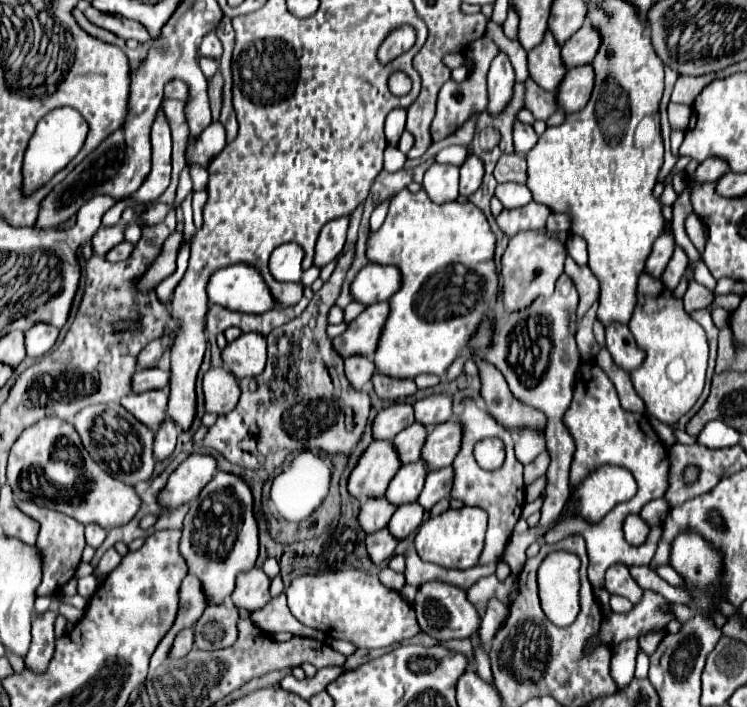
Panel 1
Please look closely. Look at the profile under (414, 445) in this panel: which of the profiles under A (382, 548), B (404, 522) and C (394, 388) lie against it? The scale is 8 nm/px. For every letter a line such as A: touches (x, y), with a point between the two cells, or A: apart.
A: apart
B: apart
C: apart

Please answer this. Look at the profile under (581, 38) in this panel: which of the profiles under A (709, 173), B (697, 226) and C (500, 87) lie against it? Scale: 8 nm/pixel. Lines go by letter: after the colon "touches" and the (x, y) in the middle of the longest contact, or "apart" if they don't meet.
A: apart
B: apart
C: apart

